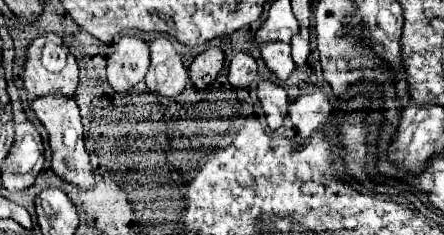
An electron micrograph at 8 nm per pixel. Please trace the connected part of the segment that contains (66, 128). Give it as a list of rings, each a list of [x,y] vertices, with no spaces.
[[[62,93],[42,95],[42,97],[32,99],[30,107],[48,131],[50,149],[52,149],[52,171],[68,183],[74,183],[74,185],[80,185],[80,187],[92,187],[94,185],[92,165],[90,165],[90,159],[88,159],[88,151],[84,147],[80,109],[78,109],[74,97],[68,97],[68,95],[64,97]]]

